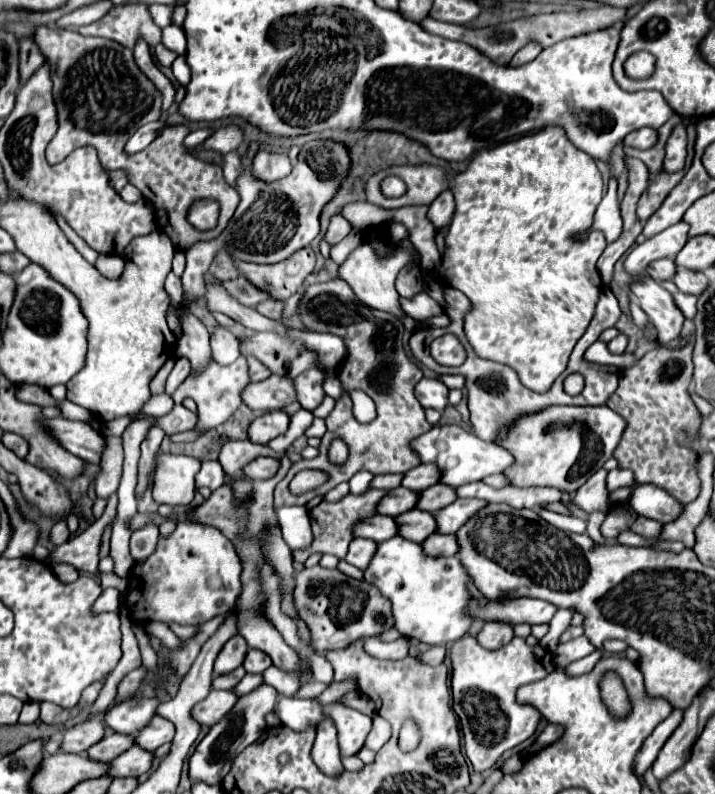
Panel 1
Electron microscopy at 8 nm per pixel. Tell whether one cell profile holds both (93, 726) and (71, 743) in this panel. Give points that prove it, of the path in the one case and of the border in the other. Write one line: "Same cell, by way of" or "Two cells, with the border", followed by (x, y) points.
Same cell, by way of (71, 742)

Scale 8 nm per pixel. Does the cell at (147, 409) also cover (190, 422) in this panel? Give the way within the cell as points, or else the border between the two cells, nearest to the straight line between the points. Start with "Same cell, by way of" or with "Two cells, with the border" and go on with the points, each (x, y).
Two cells, with the border (147, 418), (165, 416), (167, 413), (170, 413), (172, 411), (172, 408), (175, 406), (176, 402)

